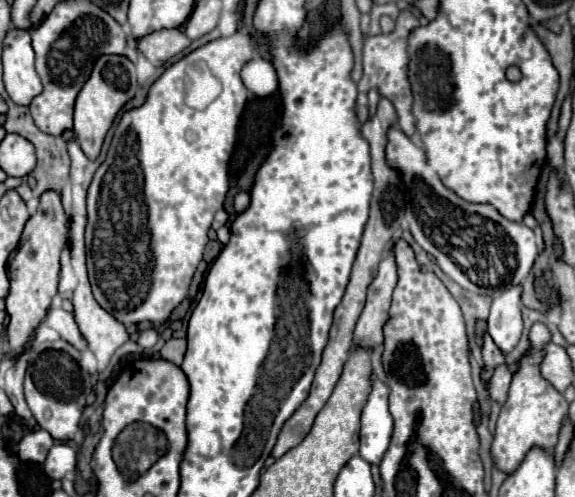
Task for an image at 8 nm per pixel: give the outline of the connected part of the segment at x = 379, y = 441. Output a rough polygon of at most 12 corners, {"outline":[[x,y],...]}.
{"outline":[[370,375],[360,457],[380,463],[392,435],[386,383]]}

